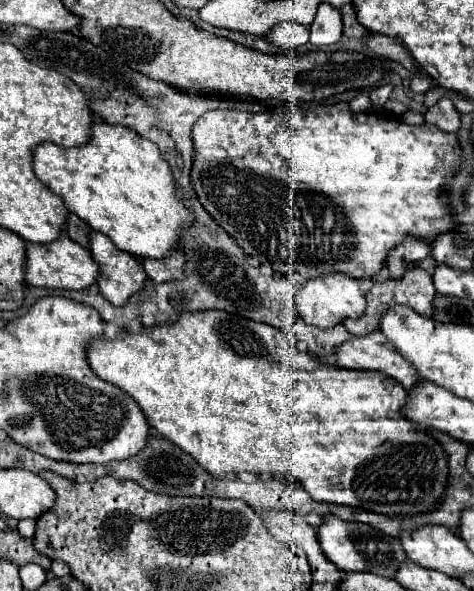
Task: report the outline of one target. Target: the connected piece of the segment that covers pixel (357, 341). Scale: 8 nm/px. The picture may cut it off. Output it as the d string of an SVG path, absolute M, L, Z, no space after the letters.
M371 331L339 343L333 351L333 359L345 369L371 369L385 373L405 389L421 379L417 371L395 349L391 349L391 343L387 343L381 331Z

